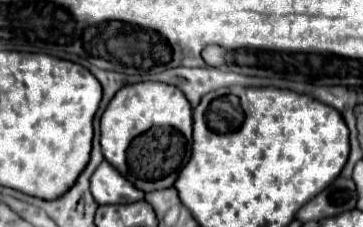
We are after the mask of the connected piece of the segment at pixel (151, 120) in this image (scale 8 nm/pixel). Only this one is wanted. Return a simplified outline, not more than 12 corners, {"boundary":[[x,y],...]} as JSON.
{"boundary":[[125,85],[101,117],[105,159],[125,173],[125,149],[151,127],[189,129],[181,89]]}

